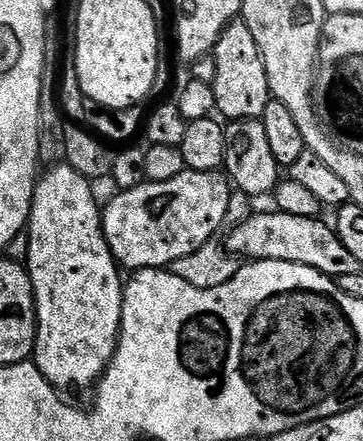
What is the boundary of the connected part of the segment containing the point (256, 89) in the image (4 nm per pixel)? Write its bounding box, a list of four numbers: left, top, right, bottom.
[211,21,271,121]

